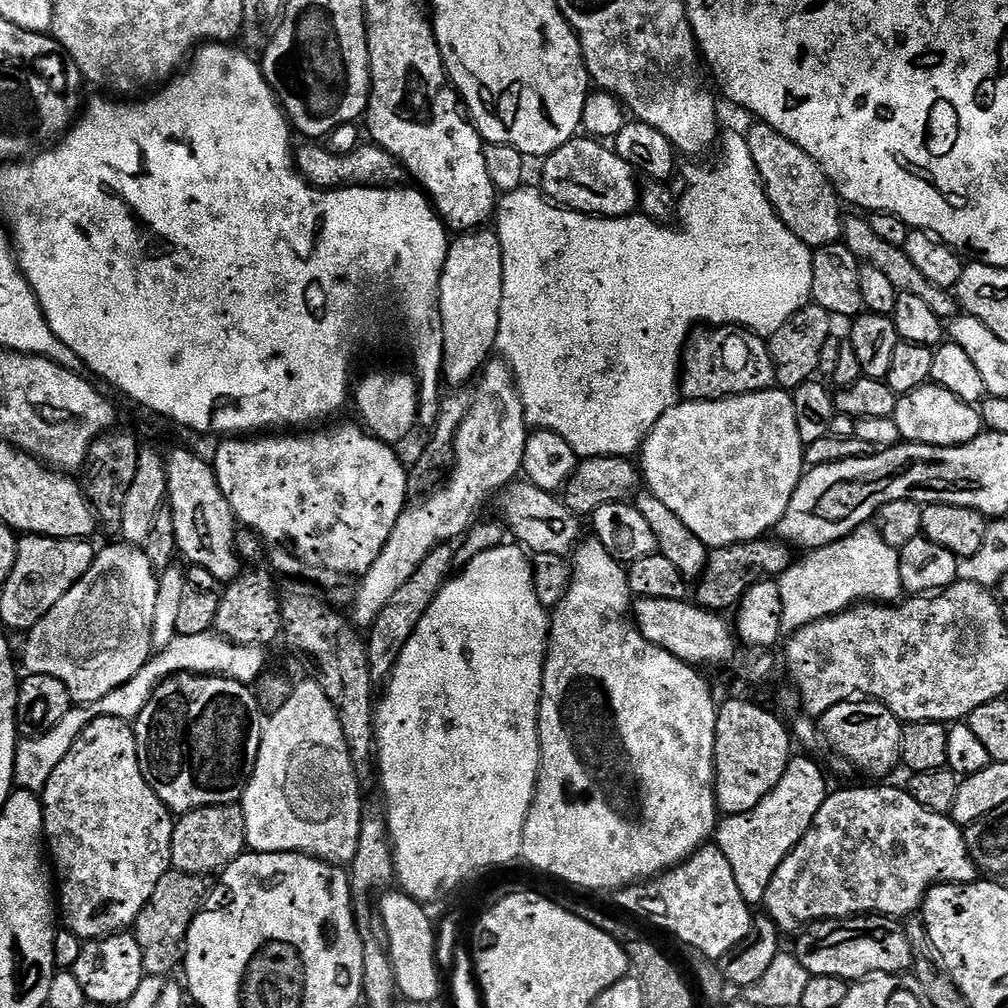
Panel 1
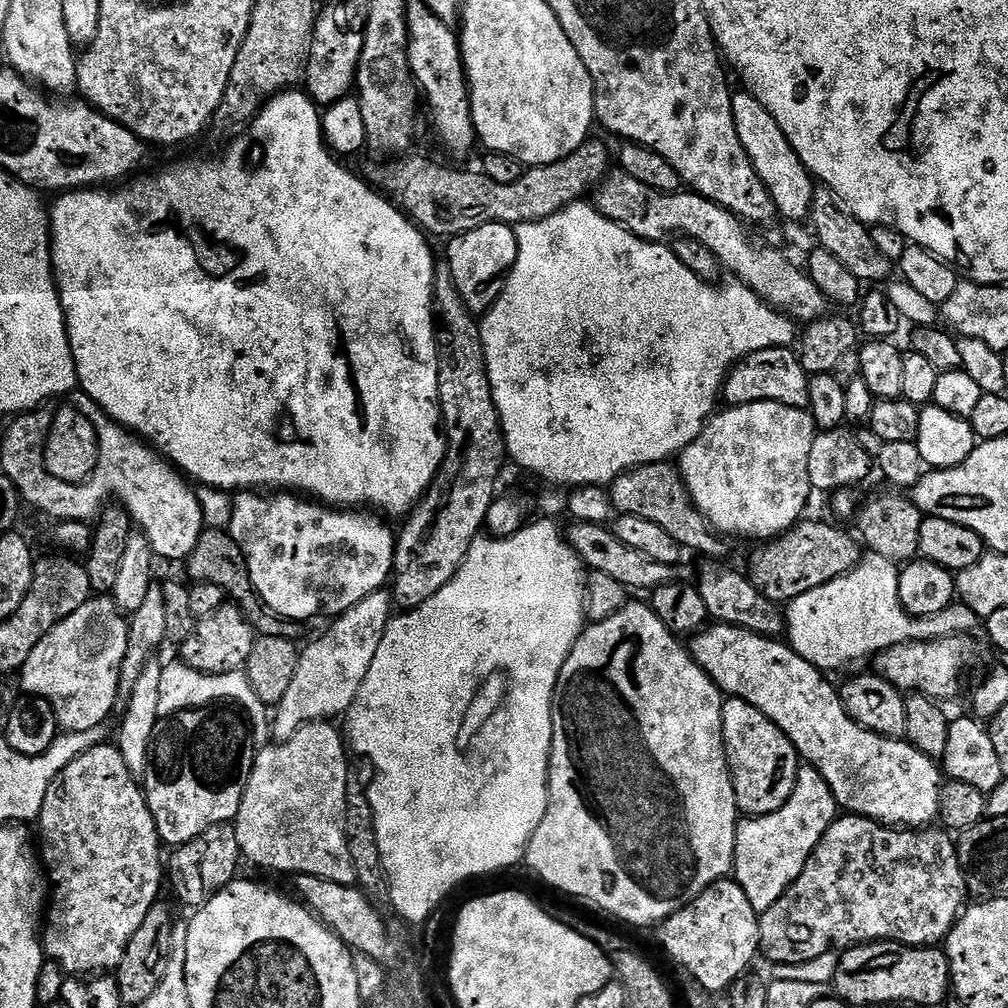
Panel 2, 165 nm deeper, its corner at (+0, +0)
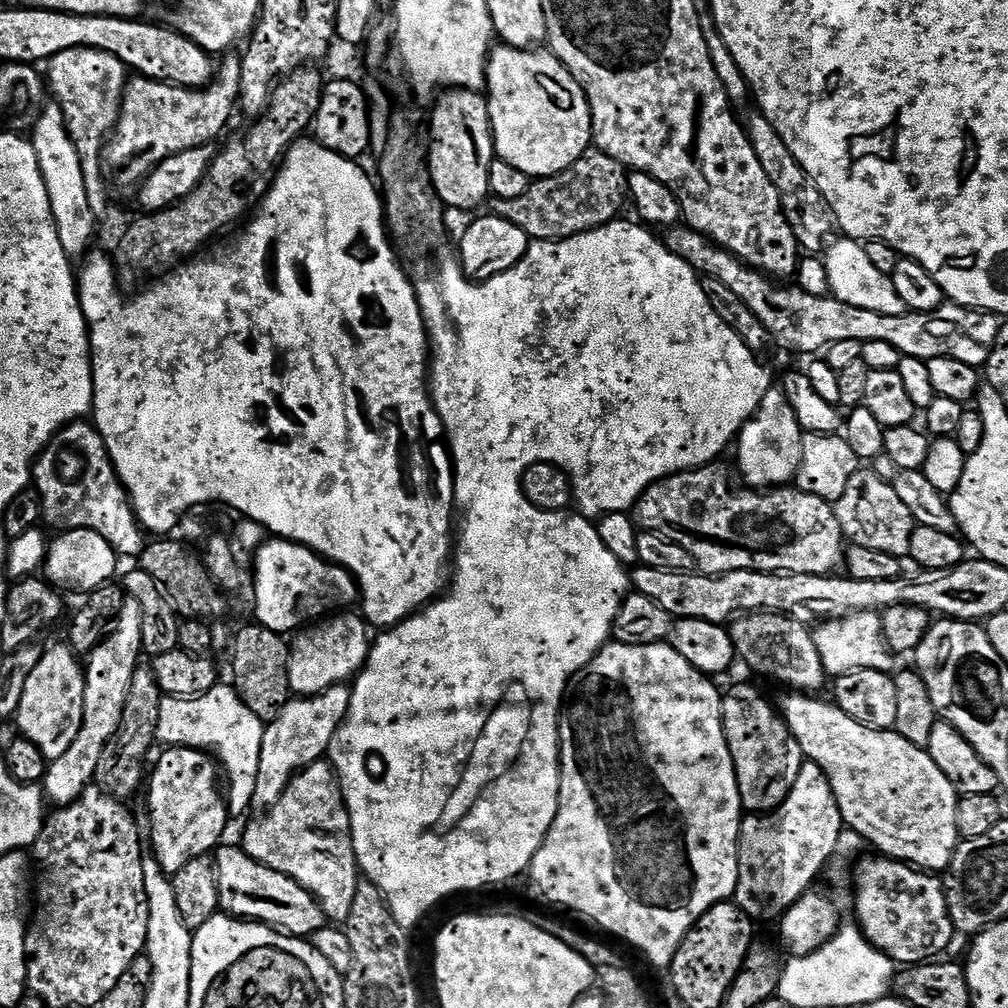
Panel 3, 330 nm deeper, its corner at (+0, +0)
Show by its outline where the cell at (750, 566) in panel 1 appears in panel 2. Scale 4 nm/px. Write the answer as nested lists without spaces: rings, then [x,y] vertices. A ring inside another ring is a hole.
[[[801,519],[787,532],[761,543],[764,545],[754,549],[748,560],[748,579],[767,600],[773,600],[775,604],[787,605],[789,600],[798,598],[798,594],[806,594],[806,590],[826,586],[826,582],[846,574],[860,561],[862,544],[853,533],[852,537],[832,524],[808,519]]]

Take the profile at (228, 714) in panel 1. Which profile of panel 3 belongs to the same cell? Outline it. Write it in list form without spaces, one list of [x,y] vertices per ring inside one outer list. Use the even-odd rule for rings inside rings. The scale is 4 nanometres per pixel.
[[[165,747],[163,749],[164,753],[156,760],[156,769],[151,769],[150,779],[146,784],[146,792],[148,788],[148,805],[146,805],[146,811],[149,814],[150,826],[152,827],[152,841],[150,843],[151,855],[156,857],[157,862],[161,864],[161,868],[164,873],[174,874],[178,870],[182,870],[182,866],[186,866],[186,862],[190,862],[194,858],[199,856],[209,855],[221,843],[220,840],[224,836],[224,831],[228,828],[228,820],[230,820],[229,808],[226,803],[225,793],[221,790],[220,784],[216,781],[216,772],[218,776],[218,764],[215,759],[207,751],[201,750],[199,748],[187,748],[187,747]]]

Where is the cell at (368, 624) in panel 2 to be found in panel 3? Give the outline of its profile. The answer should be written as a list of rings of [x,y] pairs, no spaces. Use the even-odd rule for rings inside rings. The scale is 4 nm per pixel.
[[[342,683],[313,696],[289,699],[278,716],[265,727],[262,734],[257,786],[251,805],[253,809],[272,808],[274,802],[282,798],[286,786],[296,773],[311,766],[315,760],[325,759],[330,742],[348,713],[351,694],[351,687],[347,683]]]

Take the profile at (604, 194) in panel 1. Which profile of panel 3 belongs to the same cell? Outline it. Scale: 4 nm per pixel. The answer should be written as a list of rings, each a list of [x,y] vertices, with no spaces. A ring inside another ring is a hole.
[[[672,226],[667,229],[668,232],[665,236],[662,236],[662,242],[670,251],[676,255],[678,258],[682,258],[688,265],[695,268],[697,273],[703,274],[705,277],[720,280],[722,286],[729,288],[734,294],[738,294],[738,298],[742,298],[742,302],[746,302],[746,306],[750,306],[750,310],[754,310],[754,314],[758,318],[758,322],[762,322],[762,326],[766,326],[769,337],[773,341],[776,340],[785,348],[788,352],[816,352],[812,354],[820,354],[828,349],[834,342],[848,342],[856,340],[859,344],[865,344],[866,342],[890,342],[890,346],[894,346],[900,351],[901,356],[913,356],[919,360],[933,360],[934,358],[958,358],[958,362],[966,362],[970,366],[975,368],[983,367],[989,358],[989,354],[992,353],[992,347],[996,344],[997,335],[1000,333],[1001,319],[996,316],[995,313],[978,311],[976,308],[963,308],[961,304],[953,304],[951,302],[945,302],[940,305],[939,308],[935,308],[933,312],[913,312],[911,310],[906,310],[901,316],[887,316],[886,314],[878,314],[874,310],[862,310],[862,306],[850,306],[846,302],[837,300],[835,296],[829,294],[827,296],[815,296],[814,294],[806,294],[802,291],[799,286],[791,286],[792,288],[783,288],[783,283],[777,282],[773,277],[758,271],[756,268],[750,267],[750,265],[744,263],[740,257],[736,256],[734,253],[729,252],[727,248],[720,247],[719,244],[711,241],[708,237],[704,236],[700,232],[696,232],[695,229],[689,226]]]

